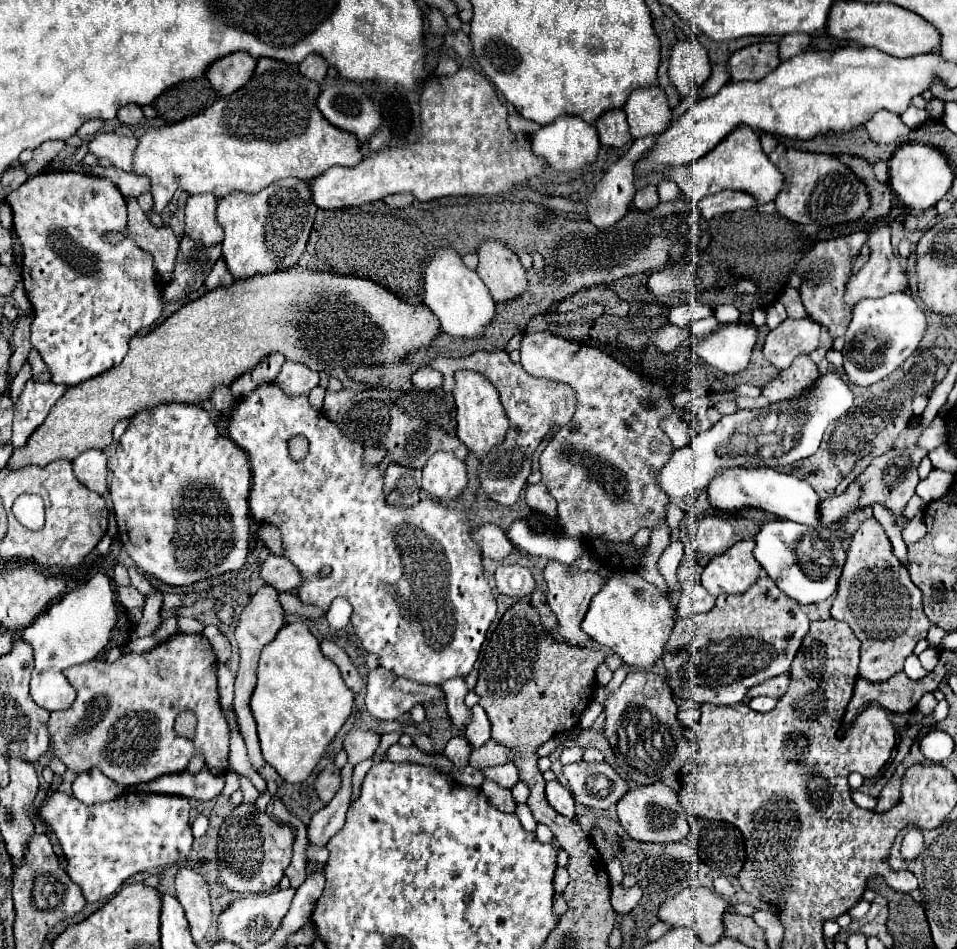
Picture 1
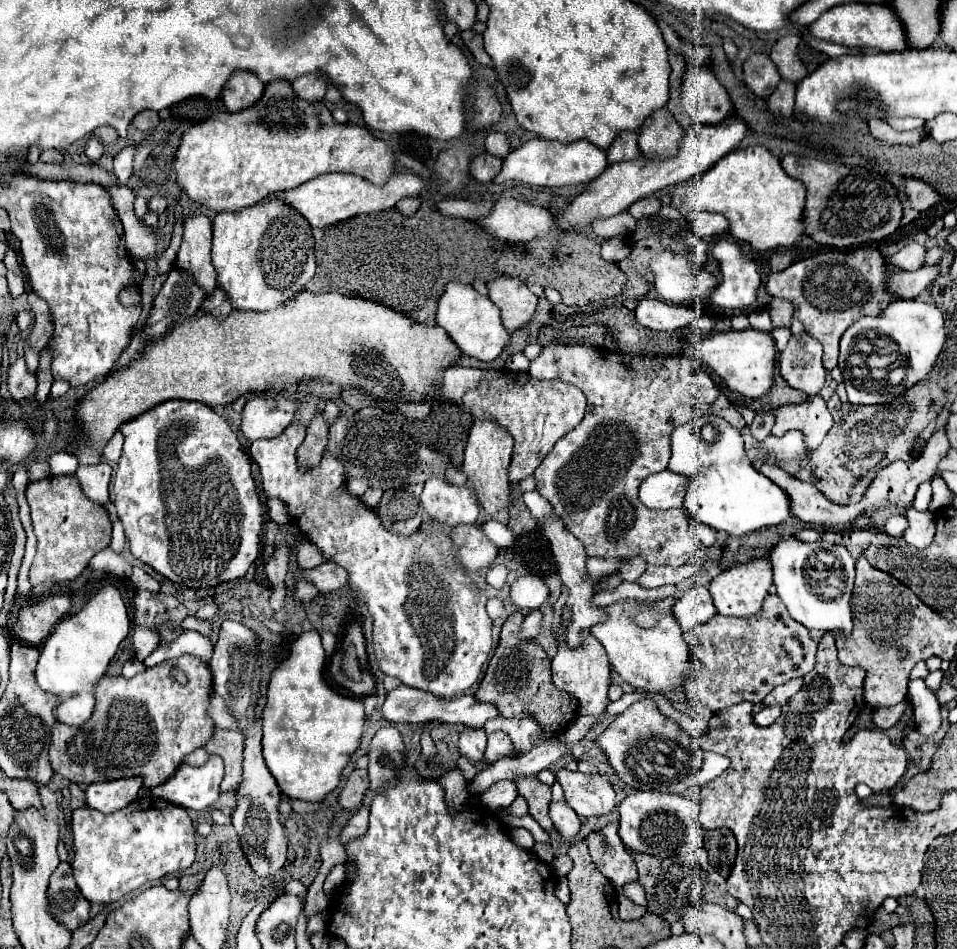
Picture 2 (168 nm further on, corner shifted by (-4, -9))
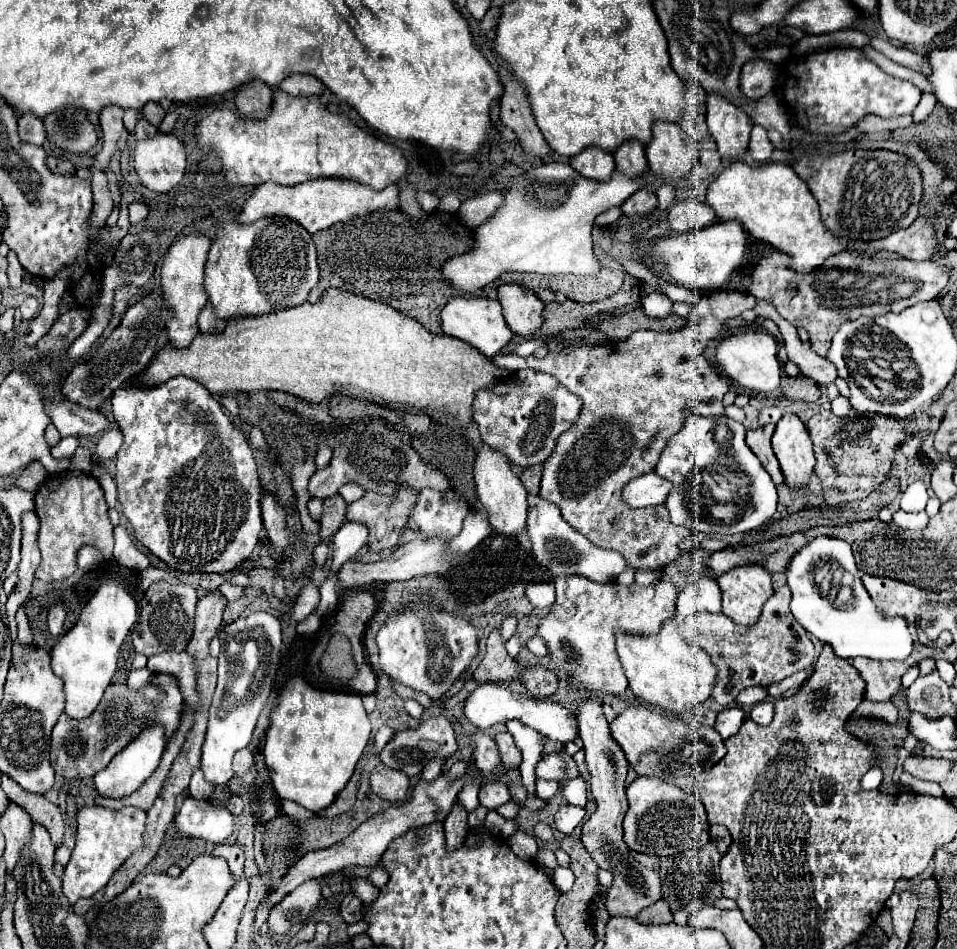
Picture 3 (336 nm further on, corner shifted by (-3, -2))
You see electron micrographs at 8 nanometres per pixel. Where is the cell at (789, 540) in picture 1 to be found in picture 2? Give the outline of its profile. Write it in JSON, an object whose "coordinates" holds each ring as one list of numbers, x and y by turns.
{"coordinates":[[796,538,780,540,770,554,774,568,774,586,780,600,786,604,792,620,808,630,840,632,850,636,854,630,850,596,854,588,854,558,844,546,824,540,800,542]]}

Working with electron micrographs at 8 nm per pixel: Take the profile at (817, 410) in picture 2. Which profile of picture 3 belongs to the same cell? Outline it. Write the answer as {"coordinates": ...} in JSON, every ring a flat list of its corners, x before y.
{"coordinates":[[785,413,781,417,773,433,773,451,789,487,807,483,815,465,815,457,811,435,797,415]]}

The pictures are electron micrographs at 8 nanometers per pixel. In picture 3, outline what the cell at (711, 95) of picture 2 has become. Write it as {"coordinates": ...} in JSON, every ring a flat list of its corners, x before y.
{"coordinates":[[707,93,707,127,723,159,741,157,749,145,751,119,723,95]]}

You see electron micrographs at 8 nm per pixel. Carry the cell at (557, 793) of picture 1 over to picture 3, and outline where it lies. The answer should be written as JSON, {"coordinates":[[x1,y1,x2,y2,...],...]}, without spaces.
{"coordinates":[[561,805,559,811,555,813,555,829,561,831,563,835,571,835,573,829,583,821,585,809,573,807,573,805]]}

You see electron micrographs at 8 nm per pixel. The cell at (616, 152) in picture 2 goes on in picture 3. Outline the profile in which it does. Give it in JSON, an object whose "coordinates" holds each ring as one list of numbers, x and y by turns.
{"coordinates":[[623,141,619,149,613,151,617,171,625,173,627,177,639,177,647,169,645,147,641,141]]}

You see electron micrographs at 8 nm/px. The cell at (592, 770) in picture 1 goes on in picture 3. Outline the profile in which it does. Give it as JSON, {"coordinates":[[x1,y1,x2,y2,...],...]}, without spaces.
{"coordinates":[[543,755,535,767,535,775,539,779,563,781,565,777,565,761,559,755]]}

